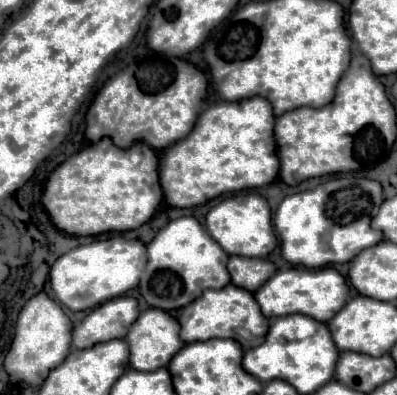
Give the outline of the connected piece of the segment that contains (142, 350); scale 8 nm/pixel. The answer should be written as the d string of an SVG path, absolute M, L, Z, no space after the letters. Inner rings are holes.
M145 310L139 314L139 318L133 322L133 326L129 328L127 336L123 338L129 344L129 364L133 370L139 372L147 372L147 370L157 370L169 364L169 360L173 358L173 354L177 354L177 350L183 346L183 342L179 340L179 324L173 316L169 316L163 310Z

